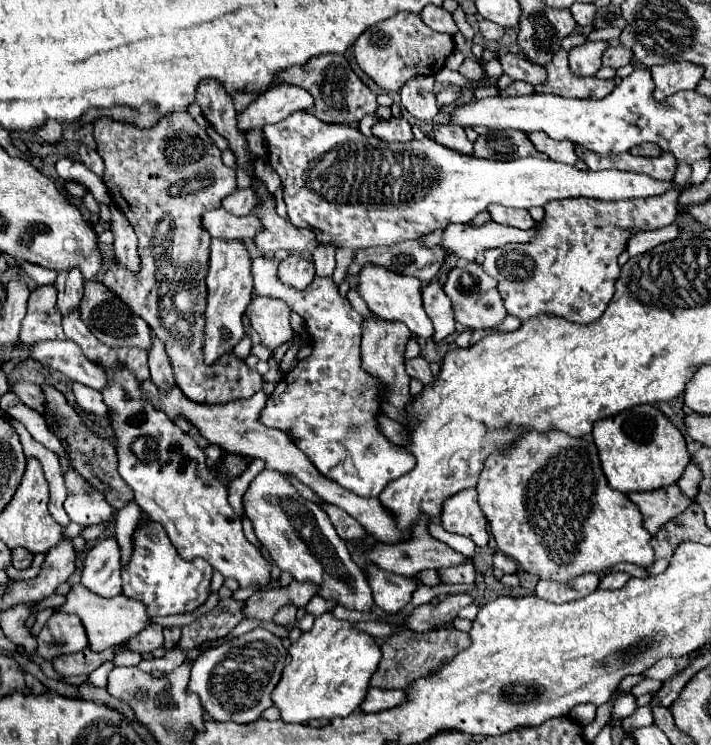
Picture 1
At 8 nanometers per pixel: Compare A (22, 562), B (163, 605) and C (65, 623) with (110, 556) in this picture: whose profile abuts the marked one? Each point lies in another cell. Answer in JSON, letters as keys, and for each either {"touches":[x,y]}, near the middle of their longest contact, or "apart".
{"A":"apart","B":{"touches":[121,581]},"C":"apart"}

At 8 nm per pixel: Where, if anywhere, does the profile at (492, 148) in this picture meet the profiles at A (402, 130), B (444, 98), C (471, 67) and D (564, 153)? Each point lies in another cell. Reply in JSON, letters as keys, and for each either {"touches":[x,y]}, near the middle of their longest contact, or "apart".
{"A":"apart","B":"apart","C":"apart","D":{"touches":[534,146]}}

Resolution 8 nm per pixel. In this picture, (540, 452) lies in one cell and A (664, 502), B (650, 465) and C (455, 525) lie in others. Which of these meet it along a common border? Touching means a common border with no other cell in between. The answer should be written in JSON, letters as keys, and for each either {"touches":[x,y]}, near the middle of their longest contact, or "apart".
{"A":{"touches":[641,515]},"B":{"touches":[604,474]},"C":{"touches":[482,511]}}

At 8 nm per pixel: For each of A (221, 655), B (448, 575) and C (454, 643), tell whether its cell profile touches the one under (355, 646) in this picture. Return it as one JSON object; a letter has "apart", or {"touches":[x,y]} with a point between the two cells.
{"A":{"touches":[276,684]},"B":"apart","C":{"touches":[377,666]}}

